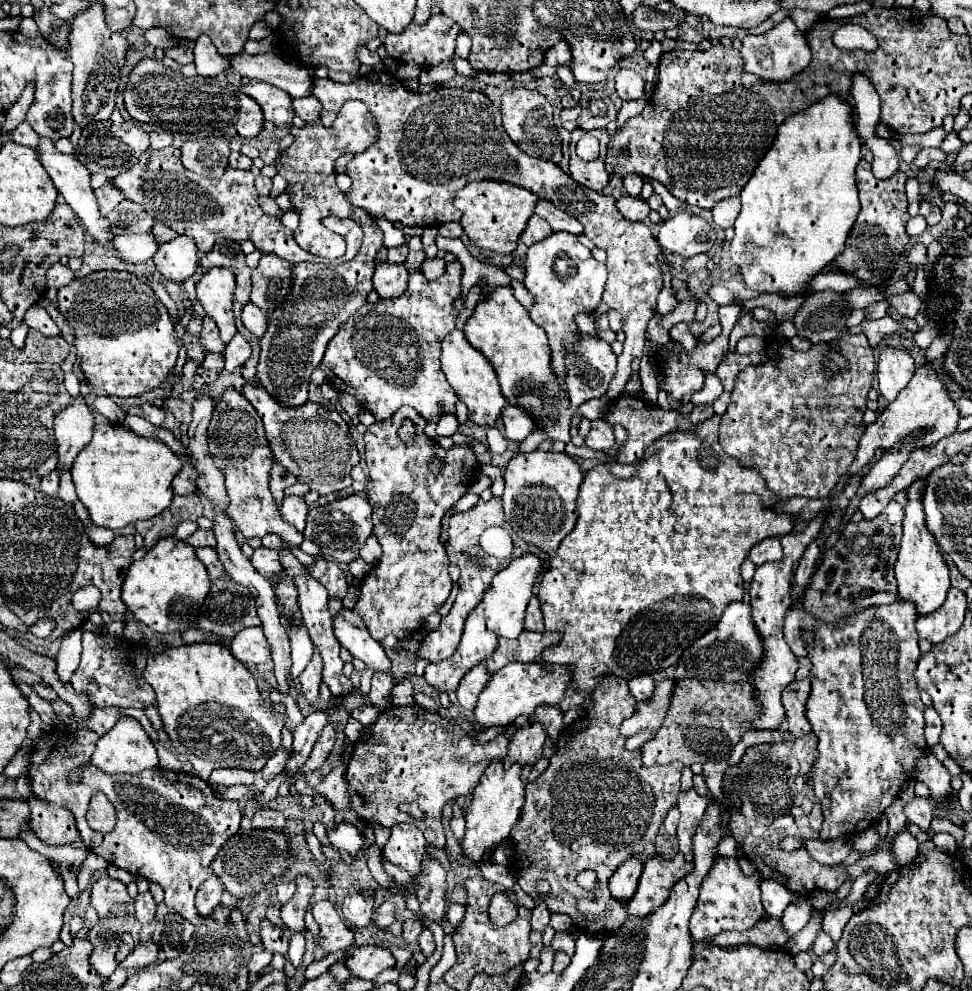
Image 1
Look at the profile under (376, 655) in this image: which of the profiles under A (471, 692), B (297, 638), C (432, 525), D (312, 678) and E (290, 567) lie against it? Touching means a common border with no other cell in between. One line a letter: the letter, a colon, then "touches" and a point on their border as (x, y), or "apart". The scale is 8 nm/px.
A: apart
B: apart
C: touches (366, 626)
D: apart
E: touches (333, 633)

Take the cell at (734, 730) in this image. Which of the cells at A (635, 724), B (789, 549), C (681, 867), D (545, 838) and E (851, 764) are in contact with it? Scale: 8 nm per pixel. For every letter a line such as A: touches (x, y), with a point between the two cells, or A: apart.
A: touches (669, 706)
B: touches (754, 700)
C: apart
D: touches (659, 764)
E: apart

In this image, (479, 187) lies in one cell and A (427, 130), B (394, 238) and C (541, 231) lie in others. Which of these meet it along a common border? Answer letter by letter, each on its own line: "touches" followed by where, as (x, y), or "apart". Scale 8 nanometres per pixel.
A: touches (491, 180)
B: apart
C: touches (525, 226)

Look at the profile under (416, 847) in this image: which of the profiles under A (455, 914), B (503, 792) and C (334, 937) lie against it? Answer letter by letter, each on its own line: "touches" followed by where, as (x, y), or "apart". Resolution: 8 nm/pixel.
A: apart
B: apart
C: apart

